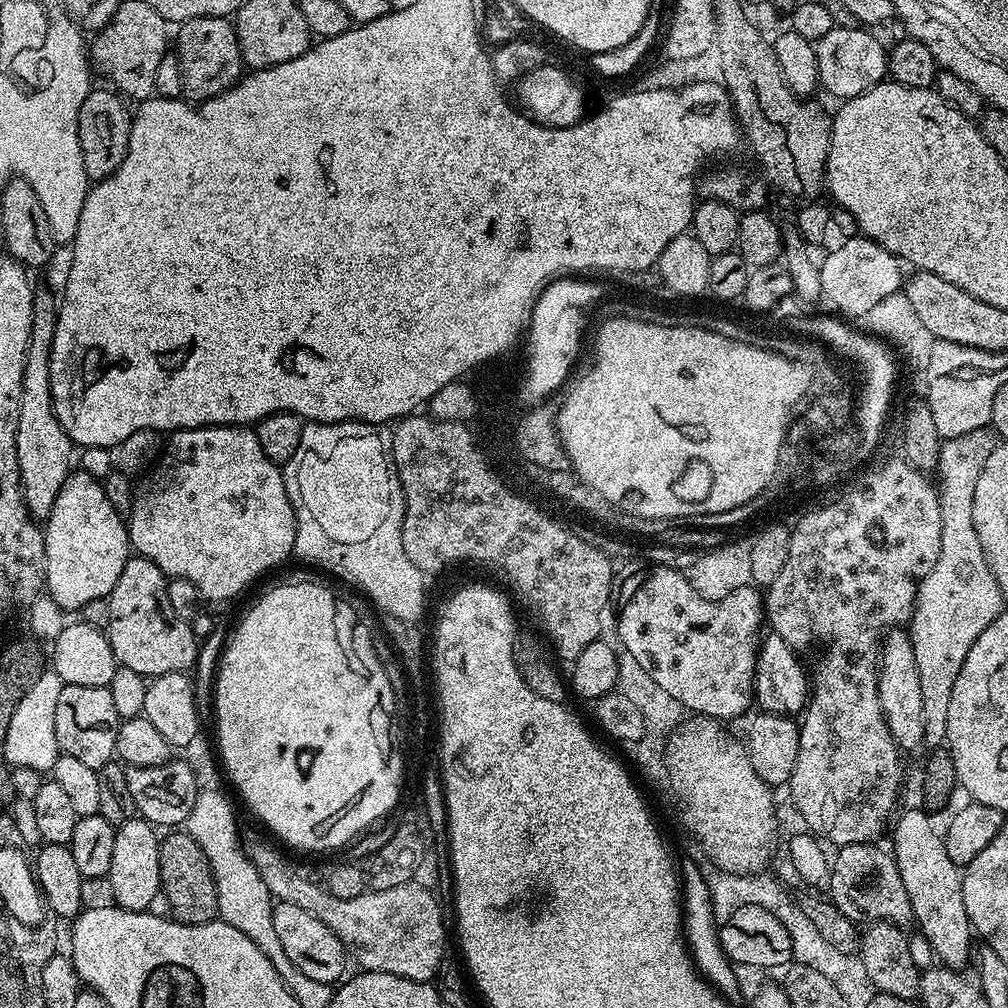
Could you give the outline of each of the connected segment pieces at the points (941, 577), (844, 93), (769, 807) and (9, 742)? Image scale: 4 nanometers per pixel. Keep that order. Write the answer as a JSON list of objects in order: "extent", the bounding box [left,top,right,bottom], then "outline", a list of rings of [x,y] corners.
[{"extent":[910,426,1006,704],"outline":[[[987,426],[944,440],[940,446],[934,472],[940,475],[938,491],[942,510],[942,546],[938,550],[938,562],[934,562],[930,574],[926,574],[917,587],[916,604],[910,621],[914,662],[918,662],[918,679],[922,686],[922,704],[928,704],[928,696],[948,696],[948,692],[953,692],[954,682],[962,671],[962,662],[966,662],[966,654],[970,654],[970,646],[978,642],[978,634],[982,634],[982,630],[986,630],[986,626],[990,626],[990,622],[994,622],[994,618],[998,618],[1006,608],[1006,598],[990,570],[982,542],[978,542],[978,530],[974,530],[974,486],[978,486],[982,466],[986,466],[986,458],[990,458],[997,443],[993,429]]]},{"extent":[815,26,889,102],"outline":[[[834,26],[830,34],[826,34],[826,38],[815,41],[820,75],[819,87],[825,88],[830,95],[837,96],[837,101],[843,102],[854,98],[881,83],[889,75],[889,53],[880,45],[879,38],[871,36],[868,32],[871,31],[860,26],[855,28]]]},{"extent":[667,714,776,876],"outline":[[[699,714],[693,715],[692,718],[697,724],[687,724],[682,726],[680,733],[674,734],[672,738],[672,748],[667,750],[667,761],[672,764],[674,790],[682,797],[682,806],[684,807],[685,818],[692,828],[697,828],[698,842],[703,842],[706,849],[706,857],[713,865],[730,874],[738,874],[744,876],[755,876],[757,873],[763,873],[768,863],[772,860],[772,843],[776,840],[776,804],[772,801],[773,789],[766,782],[762,782],[762,778],[758,778],[758,774],[754,771],[754,766],[750,766],[750,758],[748,757],[747,747],[741,742],[733,742],[728,740],[732,734],[725,726],[717,726],[716,724],[703,724],[708,717]]]},{"extent":[2,670,64,774],"outline":[[[46,670],[18,702],[10,718],[10,730],[6,730],[6,742],[2,746],[3,759],[12,768],[30,766],[30,770],[38,770],[41,774],[51,773],[54,762],[62,755],[54,734],[54,709],[58,707],[58,694],[62,694],[63,689],[64,684],[58,674]]]}]

